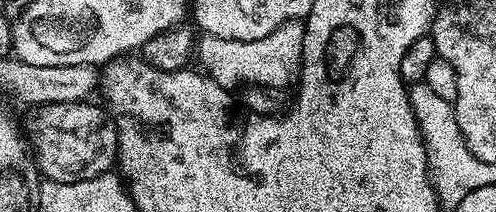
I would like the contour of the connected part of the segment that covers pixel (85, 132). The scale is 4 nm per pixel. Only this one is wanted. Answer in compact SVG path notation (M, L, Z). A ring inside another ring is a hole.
M68 102L67 104L43 104L37 109L38 112L34 116L34 121L31 122L30 128L28 124L28 144L32 149L32 159L35 164L38 165L39 173L46 180L51 180L52 182L84 182L88 178L96 178L103 174L109 173L111 169L115 167L118 163L118 127L114 124L113 119L109 111L100 109L94 105L94 102L83 102L77 104L76 102Z

